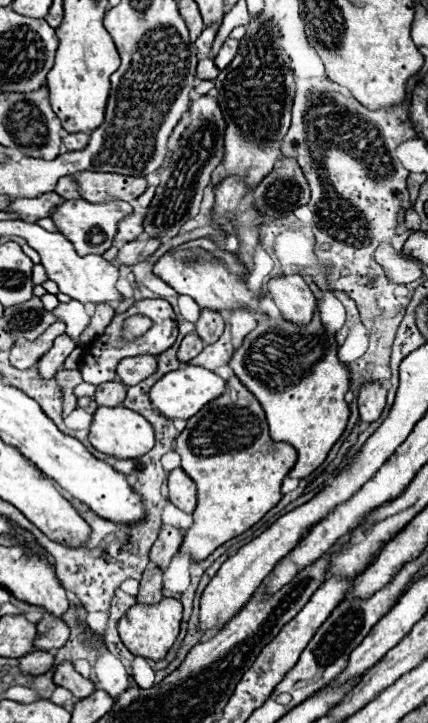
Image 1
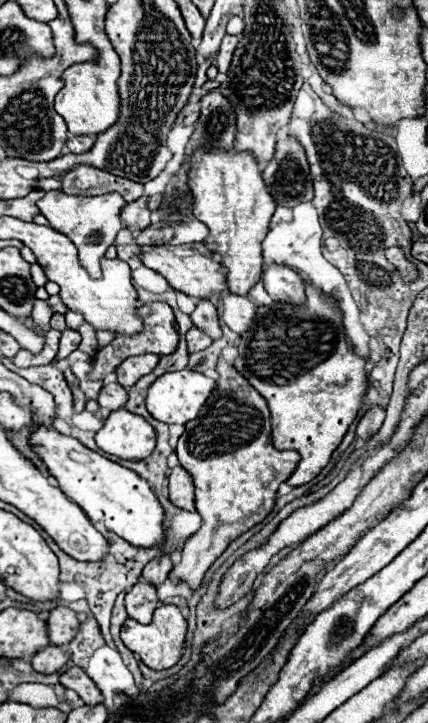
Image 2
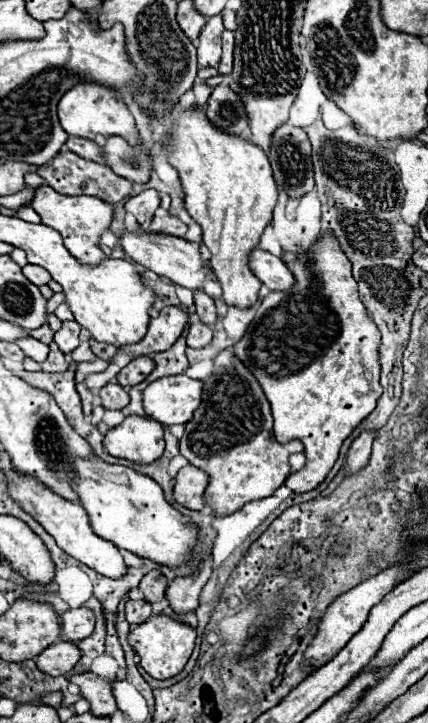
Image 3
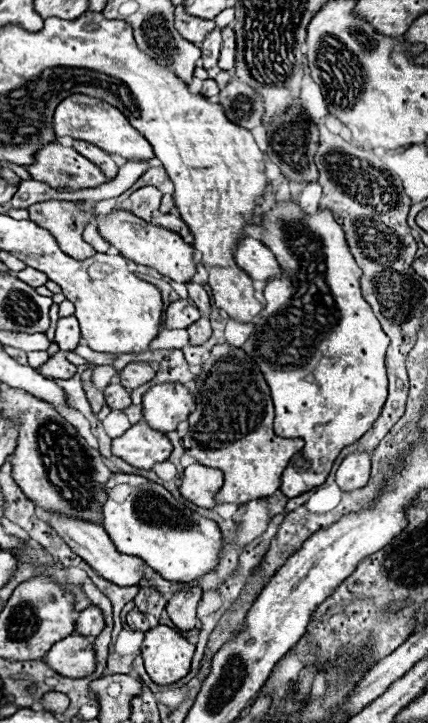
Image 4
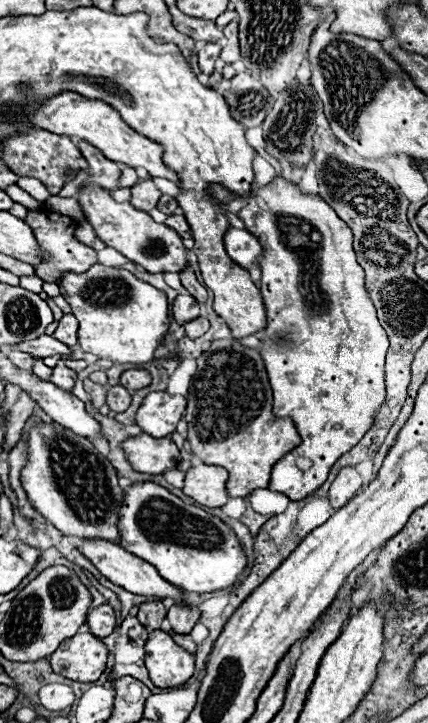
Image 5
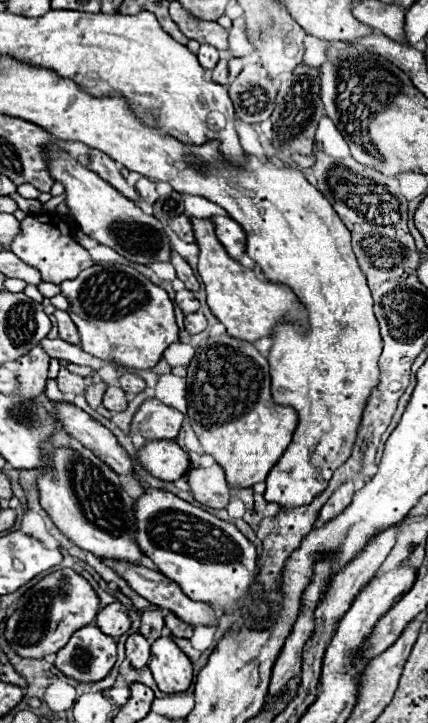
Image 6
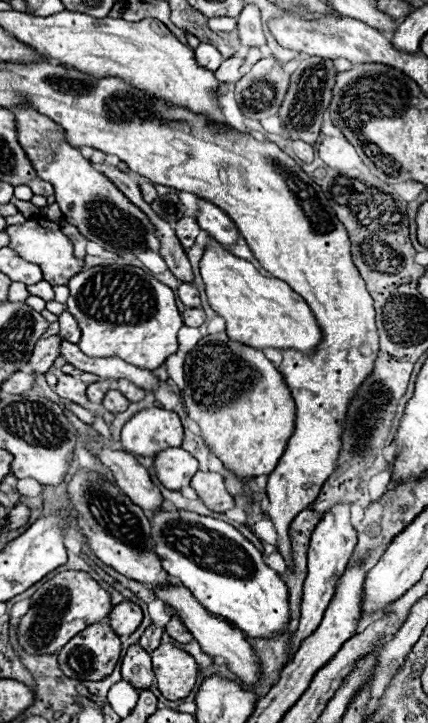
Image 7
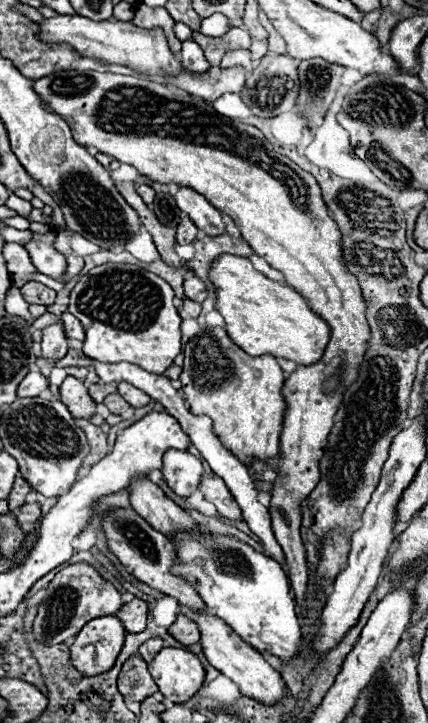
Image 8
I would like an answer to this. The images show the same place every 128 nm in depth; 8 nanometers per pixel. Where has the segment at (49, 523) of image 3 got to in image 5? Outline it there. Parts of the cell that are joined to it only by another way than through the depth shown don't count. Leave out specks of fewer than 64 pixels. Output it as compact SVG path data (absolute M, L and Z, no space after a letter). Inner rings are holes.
M80 538L80 544L78 544L78 550L96 566L96 570L106 576L112 584L118 584L120 588L132 592L132 594L140 594L140 596L154 596L154 598L172 598L176 600L176 604L184 604L182 600L182 592L168 584L166 580L162 580L162 576L156 572L156 568L152 564L148 564L146 560L130 554L130 552L124 552L122 546L118 544L110 544L108 540L82 540Z

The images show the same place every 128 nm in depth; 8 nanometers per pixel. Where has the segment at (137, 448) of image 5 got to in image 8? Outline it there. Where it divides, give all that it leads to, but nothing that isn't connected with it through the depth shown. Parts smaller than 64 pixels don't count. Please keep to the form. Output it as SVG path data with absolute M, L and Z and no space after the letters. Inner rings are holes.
M166 452L162 458L162 474L164 482L170 490L174 490L178 496L190 496L202 476L202 462L192 456L190 452Z

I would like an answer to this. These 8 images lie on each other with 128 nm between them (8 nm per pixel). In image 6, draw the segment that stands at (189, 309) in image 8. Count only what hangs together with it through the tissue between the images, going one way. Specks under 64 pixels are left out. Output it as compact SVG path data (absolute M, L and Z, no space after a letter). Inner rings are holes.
M202 312L188 314L188 316L184 318L184 326L186 326L186 330L188 330L190 334L198 334L198 332L202 332L202 330L206 328L206 318L204 318Z

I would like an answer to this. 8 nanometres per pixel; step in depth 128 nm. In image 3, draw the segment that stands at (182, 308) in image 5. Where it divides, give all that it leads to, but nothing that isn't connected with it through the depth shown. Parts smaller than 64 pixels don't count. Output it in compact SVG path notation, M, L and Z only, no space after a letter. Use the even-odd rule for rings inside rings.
M166 306L158 312L156 318L150 318L148 334L138 342L138 344L128 344L118 348L118 352L130 352L132 356L144 356L144 354L154 354L154 352L164 352L174 344L174 340L180 338L188 312L176 306Z

